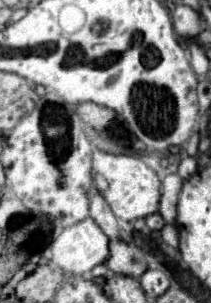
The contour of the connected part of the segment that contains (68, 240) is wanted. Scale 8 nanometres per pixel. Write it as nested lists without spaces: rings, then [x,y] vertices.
[[[92,218],[66,228],[62,238],[64,248],[52,246],[52,262],[68,274],[88,274],[110,254],[110,240]]]

